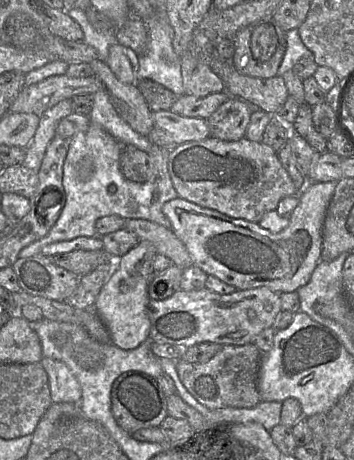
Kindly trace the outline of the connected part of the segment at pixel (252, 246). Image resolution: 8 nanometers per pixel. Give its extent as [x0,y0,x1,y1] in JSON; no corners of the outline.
[162,182,337,294]

